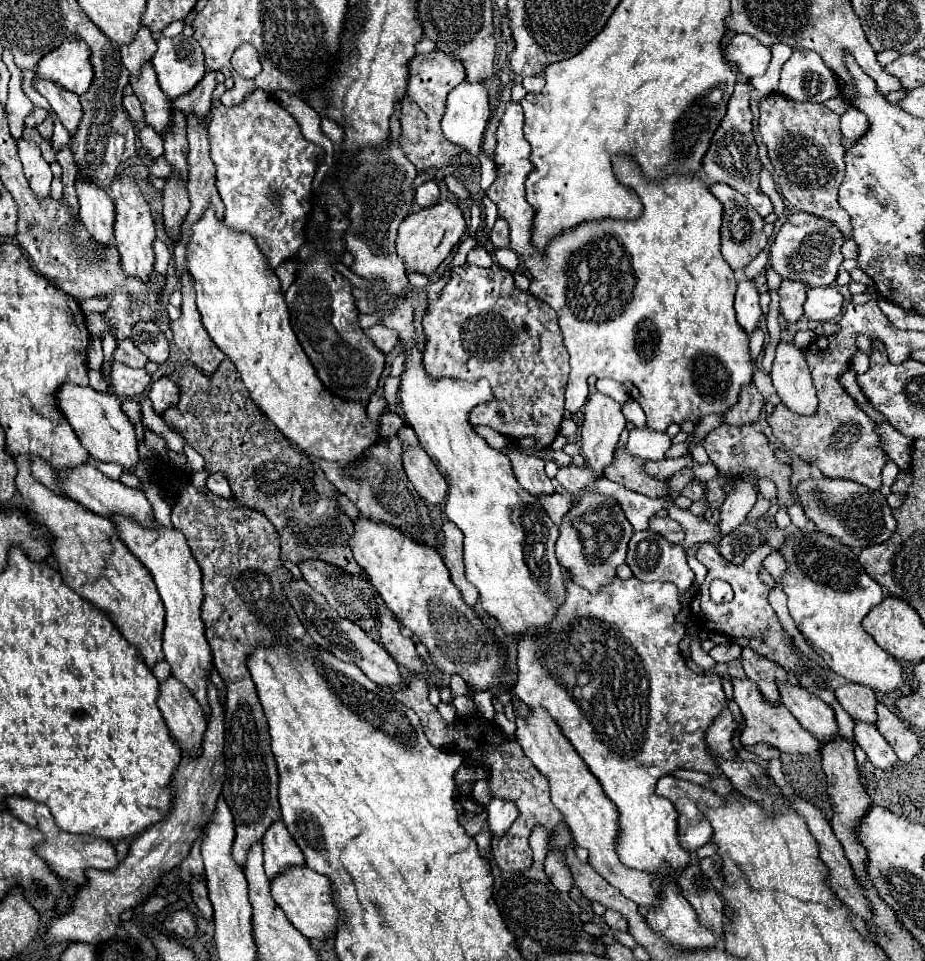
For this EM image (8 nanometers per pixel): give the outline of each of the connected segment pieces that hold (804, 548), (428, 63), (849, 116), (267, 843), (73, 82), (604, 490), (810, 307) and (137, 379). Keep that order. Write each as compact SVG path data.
M791 529L787 535L785 545L781 547L781 555L785 557L789 569L783 577L783 591L787 593L787 607L789 615L793 617L797 629L805 637L805 641L825 659L829 669L833 669L837 675L845 677L849 683L867 685L873 691L881 693L893 693L903 689L905 685L905 669L899 665L897 659L893 659L885 649L881 649L875 639L861 627L863 617L869 613L871 607L883 601L881 585L873 581L861 563L857 561L857 555L847 545L839 543L837 539L831 539L825 533L801 533L797 529Z
M431 51L425 55L415 55L409 61L409 79L407 79L407 93L401 99L401 147L405 149L407 157L415 163L415 167L419 171L423 169L441 169L445 165L449 165L459 153L461 149L455 147L453 143L449 143L441 131L441 117L445 111L445 101L447 101L447 93L451 89L455 89L459 83L463 83L465 79L465 71L463 65L453 59L451 55L443 53L443 51Z
M849 107L843 115L841 115L841 133L849 143L855 143L859 139L859 135L863 135L867 131L867 119L861 115L859 109Z
M283 821L273 823L263 837L263 853L265 853L265 873L269 879L283 873L291 865L305 865L305 857L297 847L295 839L289 835Z
M75 37L65 39L59 49L51 51L37 63L35 79L53 81L71 93L83 95L93 79L89 47Z
M605 477L597 479L593 485L591 485L591 491L595 493L601 493L605 497L613 497L621 509L625 511L625 517L629 519L629 523L635 527L635 531L643 531L647 529L647 521L651 515L655 515L659 509L663 509L669 501L661 501L661 499L651 499L651 497L645 497L641 493L635 493L635 491L629 491L625 487L621 487L619 483L613 483Z
M815 287L807 291L805 301L805 317L809 321L831 321L841 313L843 297L833 287Z
M113 363L113 371L111 371L111 377L113 377L113 389L115 389L115 395L119 397L137 397L141 395L149 383L151 383L151 377L147 371L143 369L131 369L123 363Z

